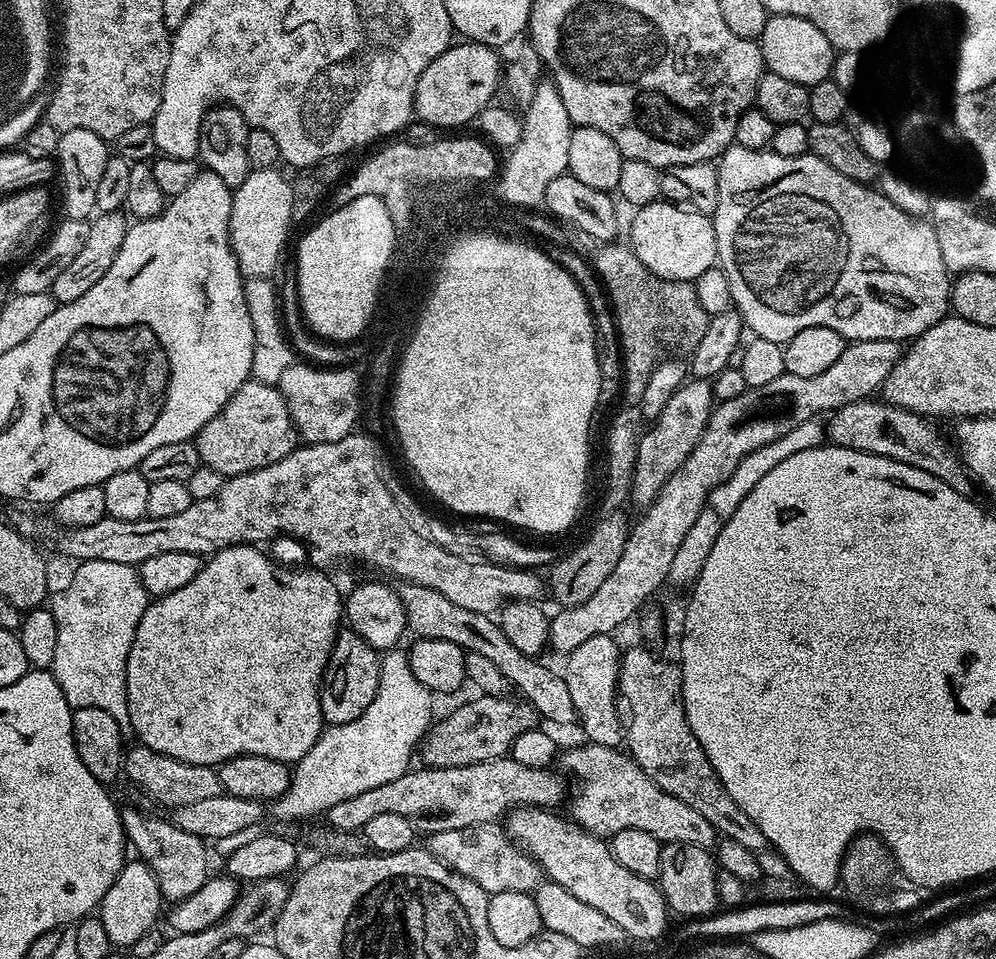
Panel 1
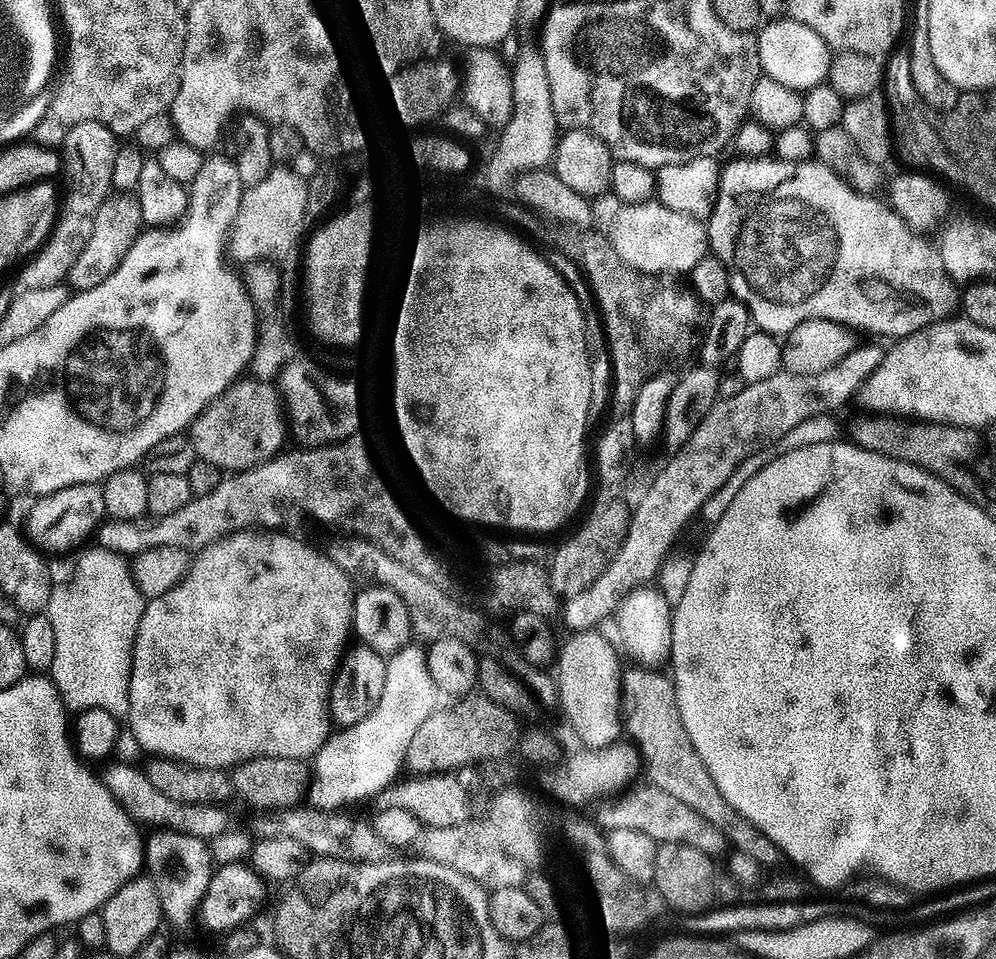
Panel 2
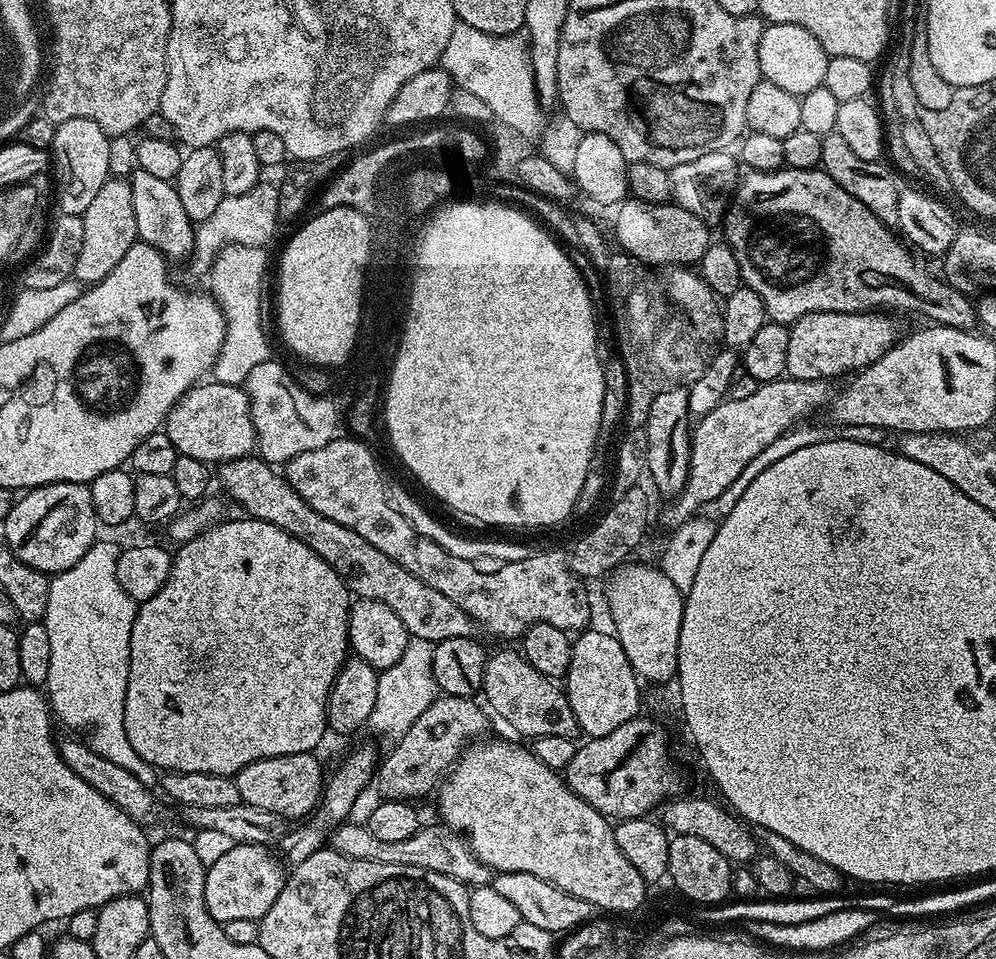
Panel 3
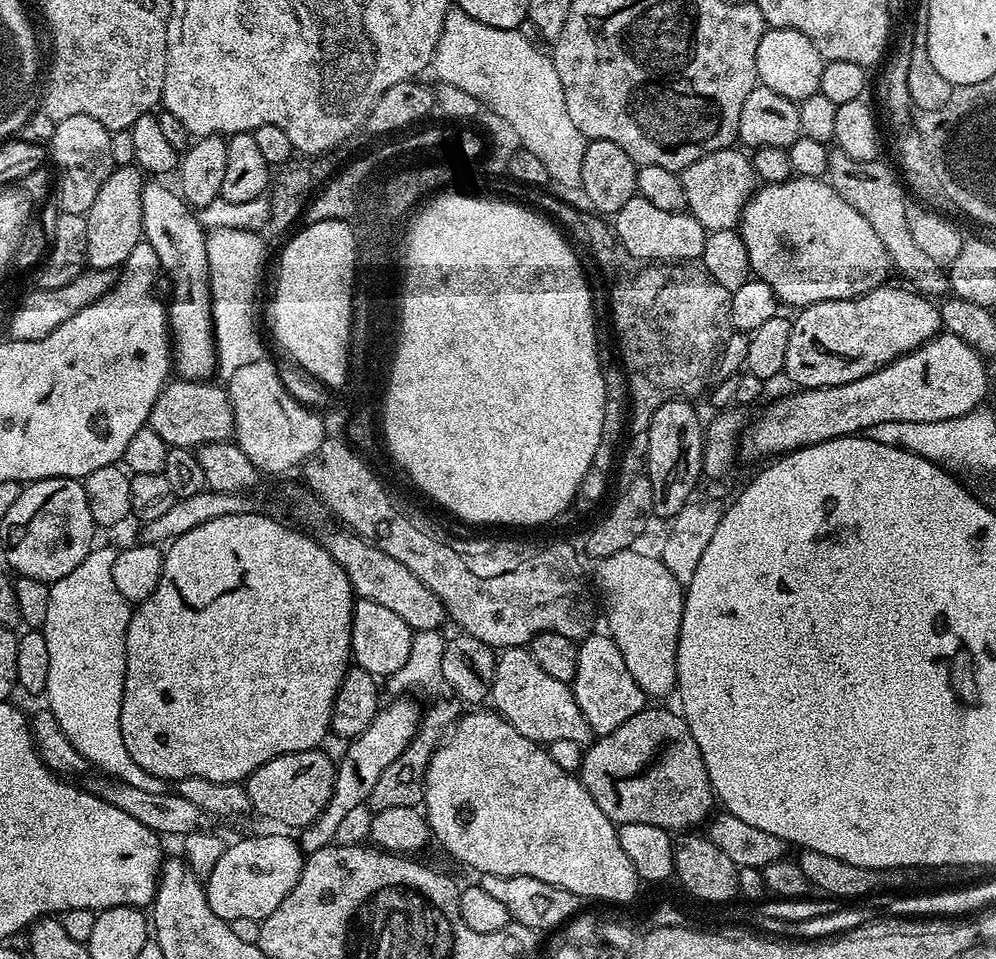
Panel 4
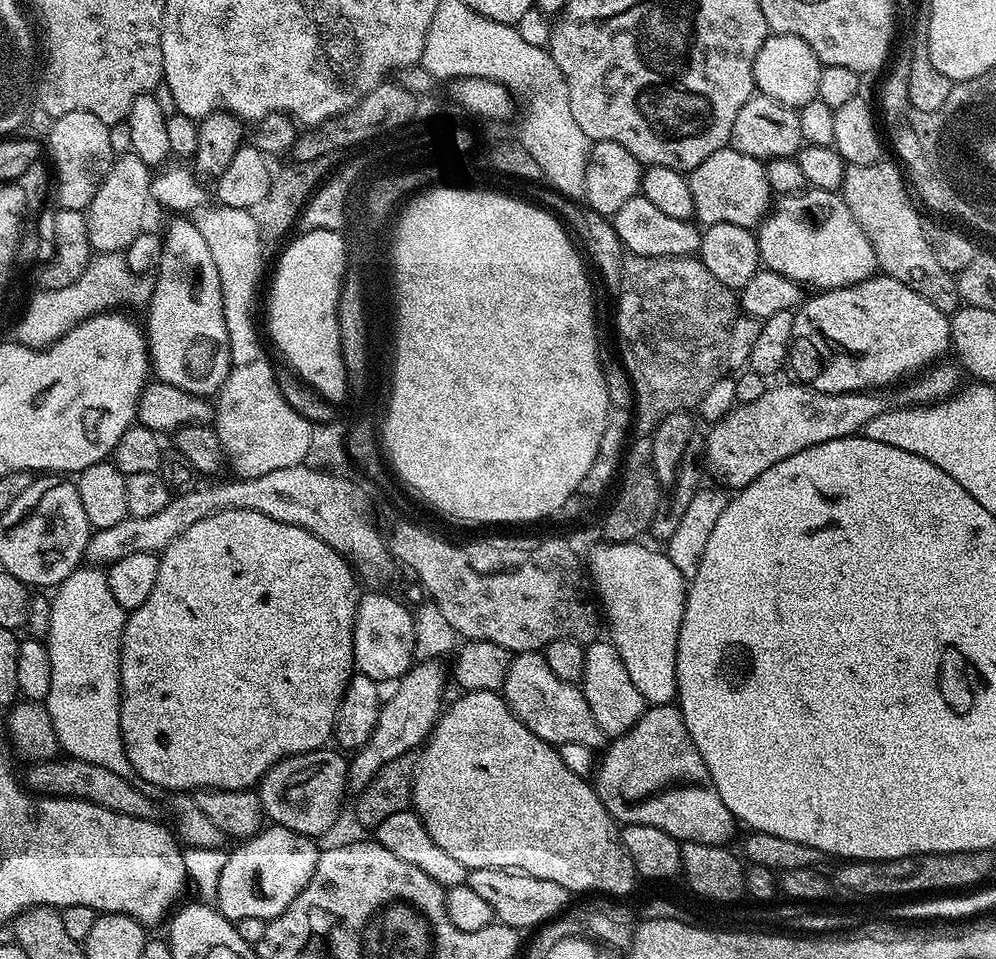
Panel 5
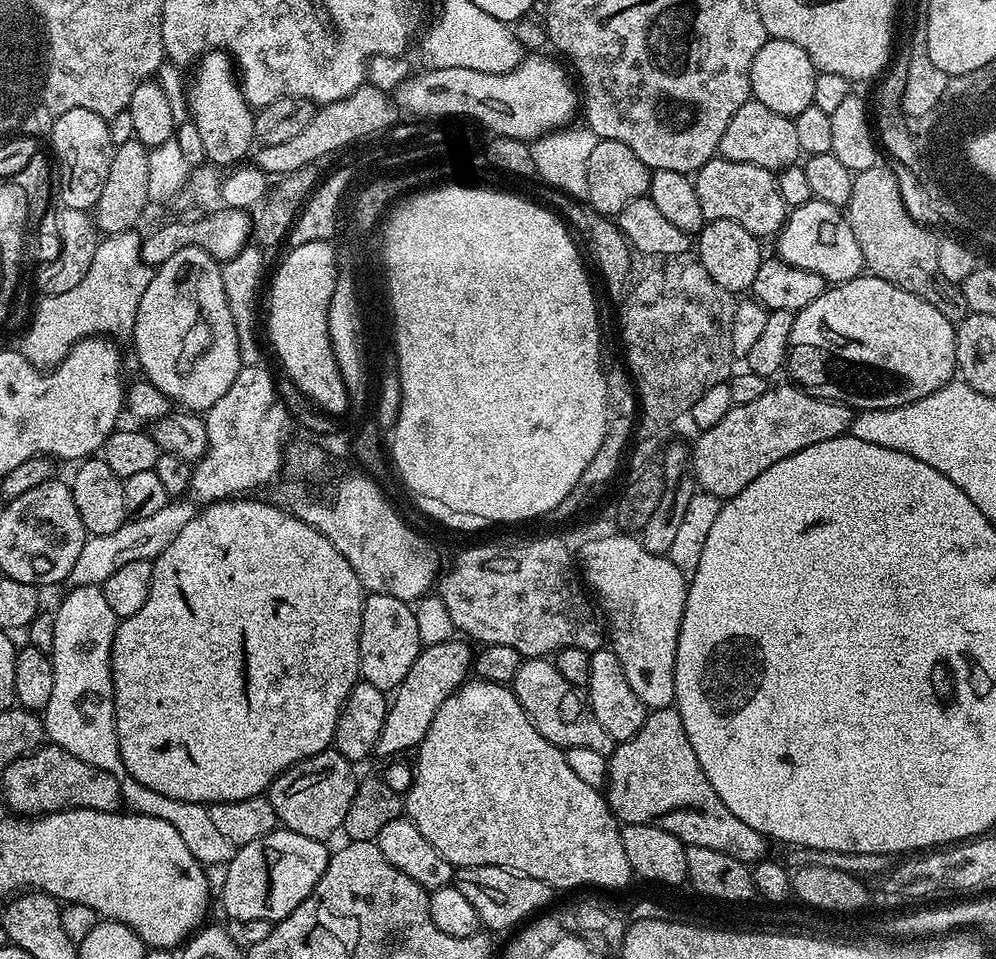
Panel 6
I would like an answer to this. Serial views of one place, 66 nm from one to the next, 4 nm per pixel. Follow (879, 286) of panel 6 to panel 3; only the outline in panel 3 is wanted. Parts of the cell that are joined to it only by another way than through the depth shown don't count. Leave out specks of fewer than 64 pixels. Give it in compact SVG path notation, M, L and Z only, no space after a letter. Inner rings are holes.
M815 312L798 318L788 328L790 350L786 350L787 375L794 380L826 380L855 374L870 367L886 350L898 343L891 315L874 312Z

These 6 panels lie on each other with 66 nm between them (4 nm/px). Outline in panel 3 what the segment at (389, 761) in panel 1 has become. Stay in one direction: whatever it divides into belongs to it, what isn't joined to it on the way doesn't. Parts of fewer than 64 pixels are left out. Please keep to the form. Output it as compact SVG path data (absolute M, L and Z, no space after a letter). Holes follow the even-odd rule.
M409 639L406 650L394 666L383 669L378 675L378 698L370 714L367 727L384 736L399 738L414 726L418 714L436 701L438 689L434 682L434 644L430 640Z

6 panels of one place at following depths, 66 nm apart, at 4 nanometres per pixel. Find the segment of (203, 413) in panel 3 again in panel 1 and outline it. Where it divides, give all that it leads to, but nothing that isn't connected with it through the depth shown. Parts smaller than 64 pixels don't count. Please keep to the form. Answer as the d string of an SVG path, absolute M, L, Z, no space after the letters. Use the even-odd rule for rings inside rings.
M253 378L229 398L218 415L208 420L194 440L201 463L218 470L226 478L272 465L292 452L299 442L299 433L279 387Z

